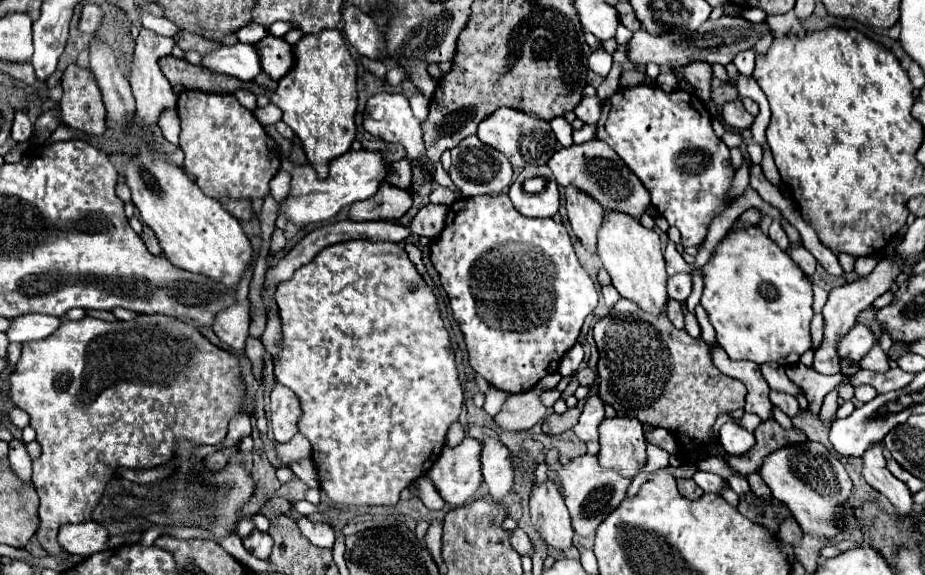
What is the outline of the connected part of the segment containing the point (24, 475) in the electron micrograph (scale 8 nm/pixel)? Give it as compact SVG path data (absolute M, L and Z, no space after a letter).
M13 439L9 443L9 463L11 463L11 469L21 477L21 481L31 485L31 459L27 455L23 441Z

